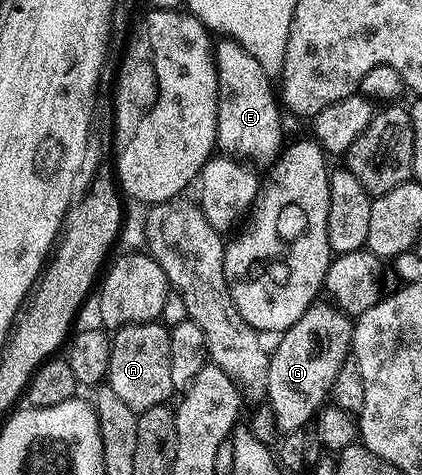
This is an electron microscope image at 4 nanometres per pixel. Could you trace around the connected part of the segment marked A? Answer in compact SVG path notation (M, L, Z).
M159 321L154 323L125 325L124 327L118 328L118 330L111 335L109 369L107 370L105 382L111 386L113 393L117 393L117 397L121 397L121 401L125 401L125 405L129 405L129 409L133 409L137 413L145 409L153 409L153 405L167 403L168 400L170 400L170 395L173 395L175 391L173 373L169 370L170 336L170 330Z

